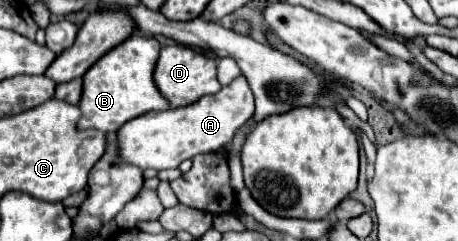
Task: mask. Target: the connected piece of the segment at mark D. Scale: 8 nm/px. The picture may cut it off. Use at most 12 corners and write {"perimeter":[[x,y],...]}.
{"perimeter":[[161,48],[153,80],[171,108],[221,90],[215,60]]}

